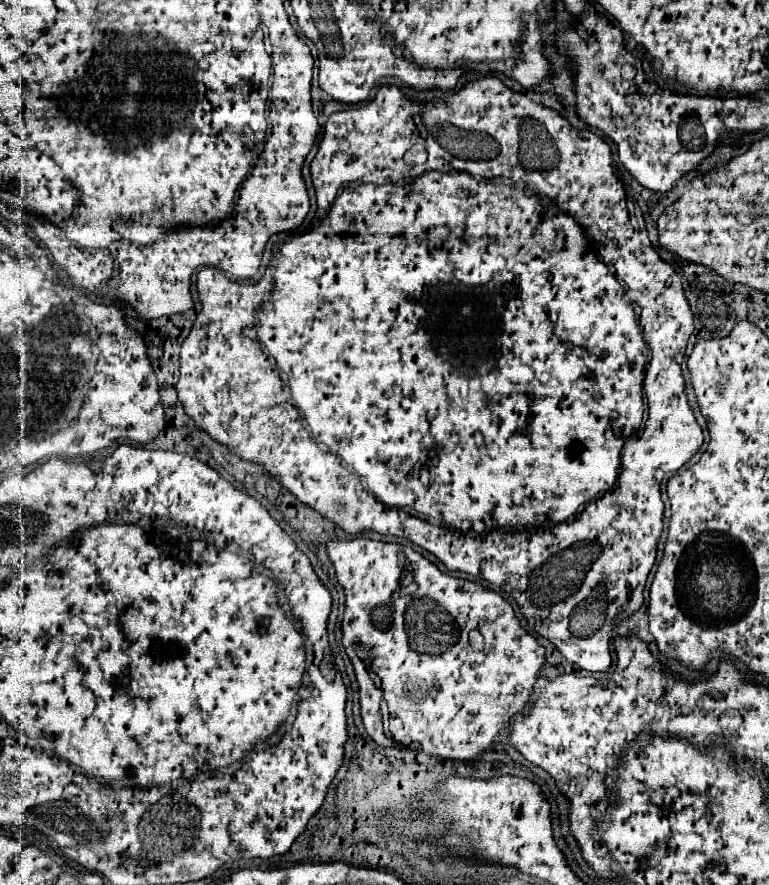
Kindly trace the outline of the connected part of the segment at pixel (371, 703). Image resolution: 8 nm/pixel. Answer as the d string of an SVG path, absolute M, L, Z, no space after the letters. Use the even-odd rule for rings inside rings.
M367 537L351 541L329 541L327 553L335 565L337 579L347 597L343 617L343 647L355 667L359 681L361 711L367 711L367 715L375 711L375 715L379 715L379 703L383 699L389 709L389 731L393 733L393 737L387 737L395 741L395 745L419 749L427 755L439 755L445 759L473 759L487 751L495 735L503 727L509 727L513 713L523 711L529 695L533 693L533 683L539 675L539 669L545 663L545 649L535 641L533 635L521 629L511 605L495 591L485 589L473 581L443 575L411 547L403 547L399 543L381 543ZM399 559L421 559L421 565L399 563ZM387 603L393 605L395 621L391 629L383 631L369 621L369 605ZM475 627L479 627L481 635L485 637L485 647L481 651L473 651L467 639L469 631ZM359 647L367 649L371 671L381 679L379 691L383 691L383 695L375 695L375 685L369 673L357 673L367 669L357 655ZM389 669L413 669L413 673L391 673Z

